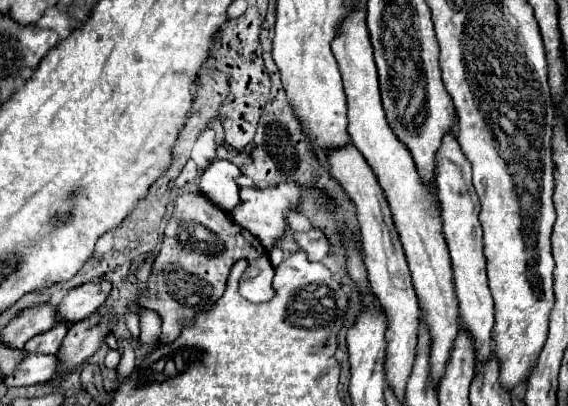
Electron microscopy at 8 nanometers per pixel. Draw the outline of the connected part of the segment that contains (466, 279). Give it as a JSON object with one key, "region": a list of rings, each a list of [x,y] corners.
{"region":[[[445,135],[443,145],[439,149],[439,169],[435,185],[439,189],[441,203],[441,221],[443,221],[443,237],[449,249],[453,281],[459,299],[461,323],[471,333],[477,349],[477,361],[483,363],[491,353],[491,329],[493,329],[493,297],[487,285],[485,275],[485,255],[481,243],[481,225],[479,225],[479,197],[471,183],[471,163],[465,159],[457,139],[453,135]]]}

